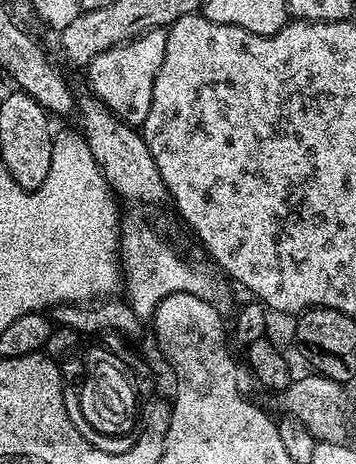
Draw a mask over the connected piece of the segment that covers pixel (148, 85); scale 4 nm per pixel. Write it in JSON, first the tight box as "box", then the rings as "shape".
{"box":[85,28,167,128],"shape":[[[160,28],[146,30],[120,46],[101,52],[85,70],[91,81],[90,93],[100,98],[123,122],[136,128],[142,127],[149,116],[149,104],[153,104],[153,84],[157,80],[161,60],[165,60],[166,43],[167,30]]]}

